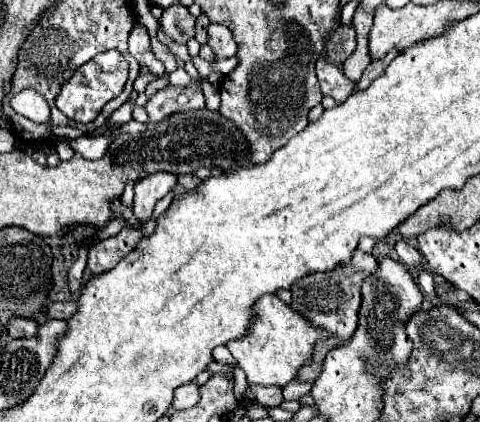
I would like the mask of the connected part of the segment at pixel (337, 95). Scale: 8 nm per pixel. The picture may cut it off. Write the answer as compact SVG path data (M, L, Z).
M320 57L316 63L316 75L322 95L330 95L338 103L346 101L346 97L354 93L354 83L344 75L342 69L338 69L332 61L326 61L324 57Z

